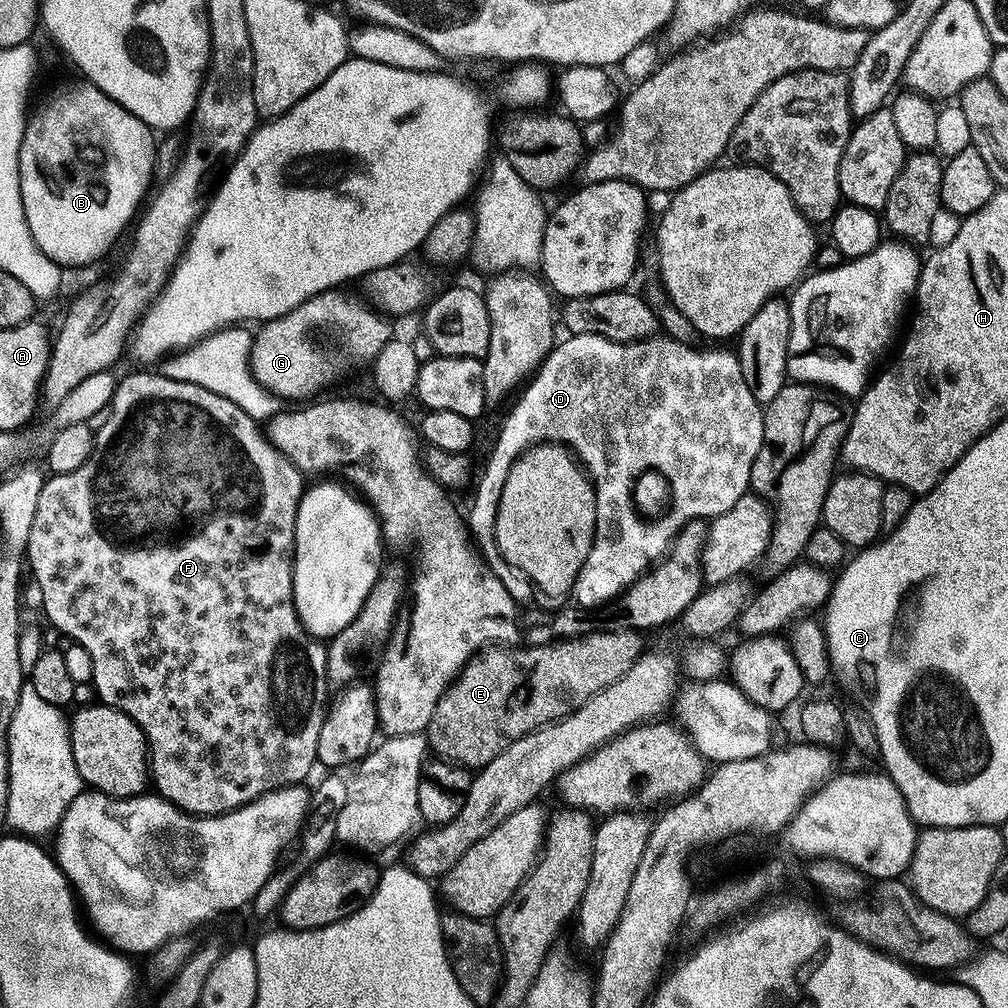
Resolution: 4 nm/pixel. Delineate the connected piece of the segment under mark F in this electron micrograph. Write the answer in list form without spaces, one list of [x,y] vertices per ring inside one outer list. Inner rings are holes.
[[[156,370],[140,371],[144,372],[132,372],[121,384],[119,381],[115,385],[112,402],[107,409],[109,418],[102,427],[95,429],[92,452],[86,458],[86,462],[82,462],[82,466],[78,466],[78,470],[52,474],[45,479],[42,494],[38,494],[38,510],[34,514],[34,526],[30,526],[26,564],[30,569],[30,576],[32,572],[37,586],[40,587],[40,604],[44,607],[49,622],[58,631],[65,632],[70,639],[77,640],[88,651],[88,656],[92,659],[90,683],[99,703],[127,712],[129,718],[144,731],[144,738],[150,749],[150,776],[154,781],[154,788],[156,784],[155,791],[164,799],[171,801],[172,804],[177,804],[184,811],[193,812],[196,816],[221,816],[223,812],[232,812],[235,808],[242,807],[243,804],[257,800],[259,796],[273,792],[275,788],[303,785],[304,779],[311,774],[312,767],[317,767],[318,764],[316,751],[318,750],[319,731],[322,730],[326,701],[330,696],[330,685],[326,674],[328,649],[317,637],[304,629],[304,623],[301,622],[300,616],[296,612],[296,603],[292,593],[292,562],[296,550],[296,515],[300,497],[304,495],[306,480],[302,473],[268,441],[265,429],[257,421],[252,420],[250,414],[245,410],[240,410],[228,398],[211,393],[210,390],[192,385],[190,382],[174,381],[172,378],[162,377]]]

